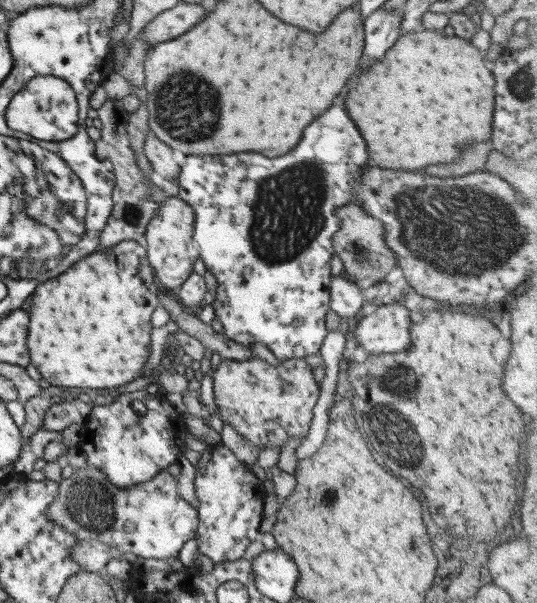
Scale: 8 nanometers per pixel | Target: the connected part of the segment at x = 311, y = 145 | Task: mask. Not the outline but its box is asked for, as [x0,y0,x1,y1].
[177,104,368,362]

